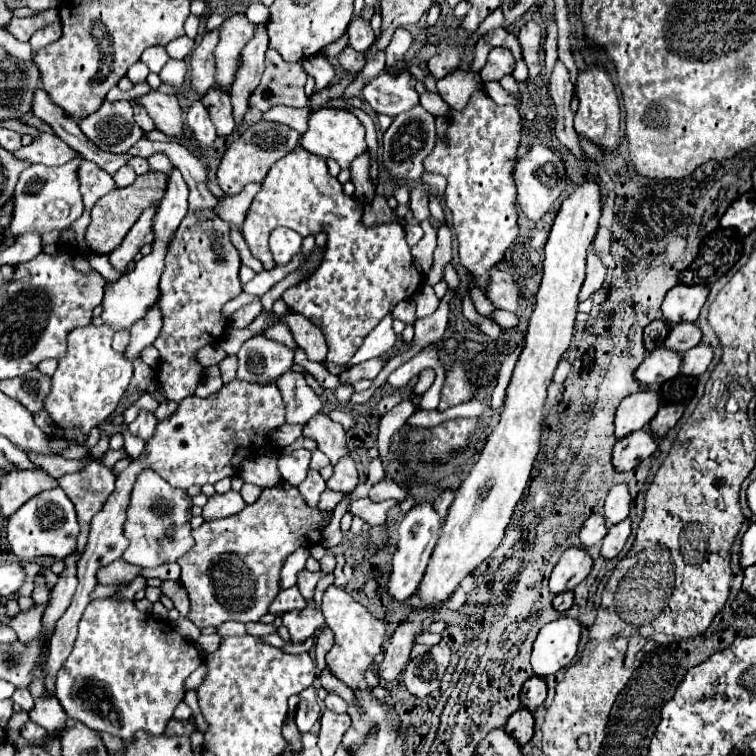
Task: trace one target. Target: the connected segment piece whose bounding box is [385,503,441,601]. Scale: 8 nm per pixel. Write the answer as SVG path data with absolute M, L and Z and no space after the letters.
M421 503L405 515L405 519L399 525L399 543L397 543L395 553L393 553L389 581L385 585L385 591L391 599L405 601L417 591L417 585L423 579L425 567L429 563L429 557L433 553L433 547L435 547L439 535L441 535L441 521L429 503Z

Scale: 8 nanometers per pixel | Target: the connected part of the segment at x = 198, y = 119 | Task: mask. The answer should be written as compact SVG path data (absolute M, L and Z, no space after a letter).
M197 99L191 103L187 115L185 115L185 121L189 125L189 129L193 131L193 139L195 143L201 147L201 149L211 149L213 147L213 141L217 139L215 135L215 127L203 107L203 103Z

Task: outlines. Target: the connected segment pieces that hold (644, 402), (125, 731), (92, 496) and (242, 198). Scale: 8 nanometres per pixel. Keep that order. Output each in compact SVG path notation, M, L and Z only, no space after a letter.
M639 391L625 397L615 415L615 437L621 439L623 435L649 427L659 405L661 399L655 391Z
M111 597L95 599L87 605L81 621L75 647L57 675L59 703L65 713L95 731L119 735L123 741L131 739L139 729L151 735L161 735L173 717L175 707L183 701L185 679L201 665L199 651L185 641L169 623L157 621L151 613L141 613L129 601L115 601Z
M91 461L83 469L63 475L59 479L59 487L69 495L69 499L75 505L77 519L81 525L77 549L81 549L87 543L93 515L99 513L99 507L103 507L103 503L107 501L107 495L115 490L115 477L111 469L103 467L97 461Z
M247 185L239 195L229 197L225 195L223 199L219 199L217 207L215 207L215 215L221 215L227 223L241 227L247 215L247 209L253 201L253 197L257 195L257 191L261 189L261 185Z

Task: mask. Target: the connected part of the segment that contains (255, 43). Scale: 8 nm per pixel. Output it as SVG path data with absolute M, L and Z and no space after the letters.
M255 25L255 35L253 39L243 47L241 51L241 67L237 71L237 79L231 87L231 103L233 103L233 117L235 117L235 129L239 129L243 125L243 117L249 109L247 99L251 97L251 91L255 91L255 87L259 85L259 79L263 75L263 67L265 67L265 51L269 45L269 37L267 37L267 27Z

